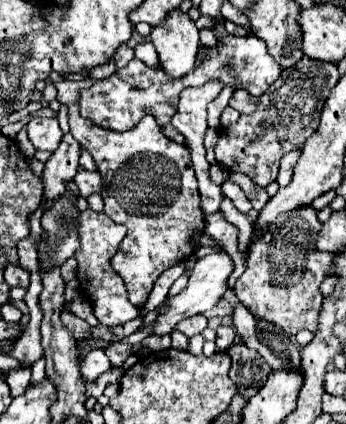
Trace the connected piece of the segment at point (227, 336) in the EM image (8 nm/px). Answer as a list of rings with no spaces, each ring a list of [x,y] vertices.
[[[221,326],[221,328],[217,328],[215,332],[217,332],[217,340],[215,340],[215,344],[225,352],[225,350],[233,344],[235,330],[233,330],[233,328],[225,328],[225,326]]]

